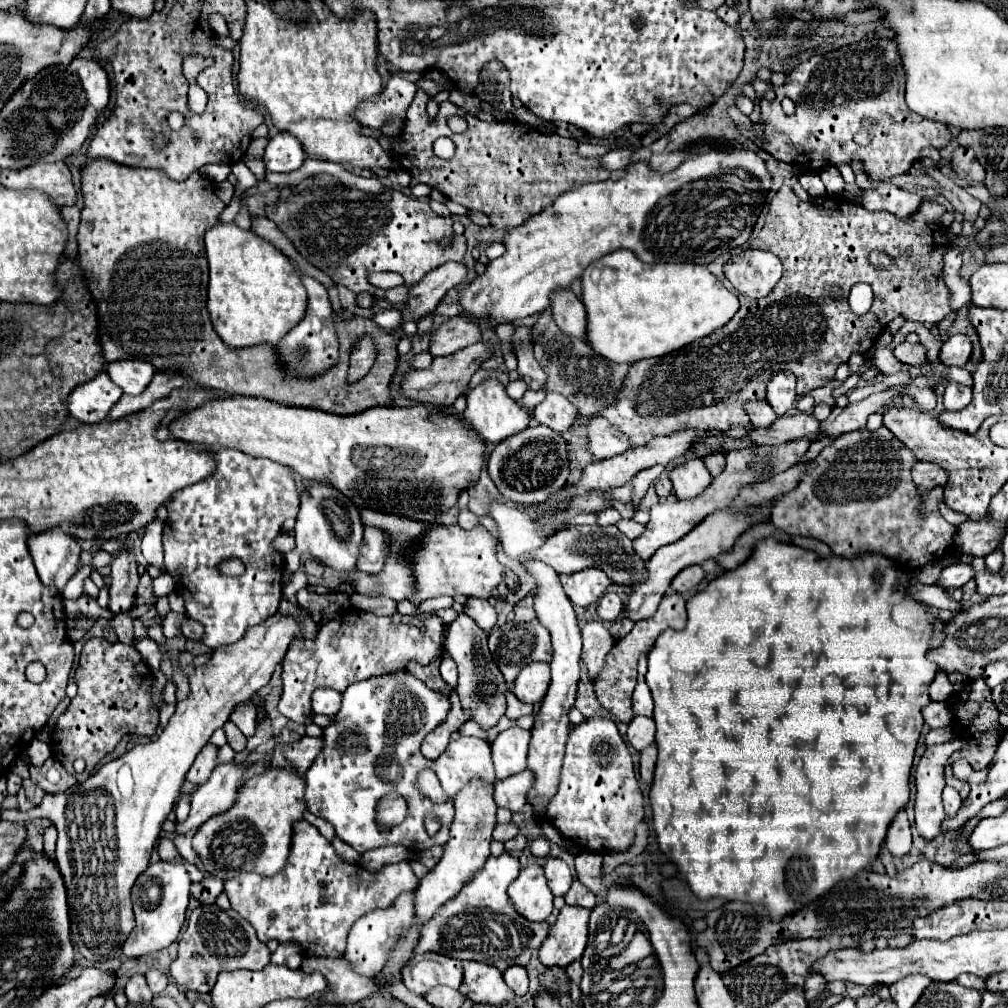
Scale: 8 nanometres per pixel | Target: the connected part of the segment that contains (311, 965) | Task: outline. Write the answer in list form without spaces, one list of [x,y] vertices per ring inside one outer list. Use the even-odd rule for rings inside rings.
[[[309,957],[303,959],[301,969],[305,973],[319,971],[325,975],[331,989],[325,1003],[357,1003],[363,999],[363,995],[381,989],[379,985],[373,983],[371,977],[359,977],[343,957],[339,959]]]

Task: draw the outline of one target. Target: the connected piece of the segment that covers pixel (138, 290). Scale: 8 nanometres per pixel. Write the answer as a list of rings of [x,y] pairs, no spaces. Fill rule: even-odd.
[[[89,159],[83,175],[85,209],[81,213],[81,225],[77,233],[79,241],[79,265],[85,271],[87,287],[93,293],[99,313],[99,337],[103,355],[107,361],[117,359],[145,359],[155,369],[167,369],[175,365],[191,383],[203,383],[219,393],[251,395],[271,401],[279,401],[295,407],[311,407],[335,415],[361,413],[371,407],[389,405],[389,381],[397,367],[397,339],[383,333],[371,319],[353,317],[337,323],[337,335],[341,343],[341,359],[325,375],[315,379],[291,379],[291,375],[277,365],[273,347],[255,345],[245,349],[229,349],[213,331],[207,311],[207,257],[203,235],[211,229],[225,203],[215,195],[213,181],[193,171],[185,181],[173,181],[167,173],[157,169],[131,169],[107,159]],[[361,335],[371,335],[377,345],[377,359],[365,379],[349,385],[349,353],[353,341]]]

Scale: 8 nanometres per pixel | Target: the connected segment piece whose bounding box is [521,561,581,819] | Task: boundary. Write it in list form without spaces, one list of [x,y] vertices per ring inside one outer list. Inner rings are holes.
[[[529,561],[521,563],[521,567],[531,573],[539,587],[535,589],[535,613],[539,621],[549,629],[551,641],[553,641],[553,661],[551,661],[551,685],[547,695],[543,697],[543,703],[539,707],[539,713],[535,715],[535,725],[531,729],[533,737],[529,743],[529,757],[527,757],[527,769],[535,775],[535,783],[527,793],[527,801],[533,807],[533,813],[537,819],[543,819],[547,803],[551,797],[557,793],[559,787],[559,773],[561,773],[561,763],[565,755],[565,743],[569,735],[569,719],[567,713],[575,703],[577,695],[577,681],[579,681],[579,655],[581,655],[581,631],[577,627],[575,611],[565,597],[563,587],[559,585],[559,575],[545,565],[539,565],[539,561]]]

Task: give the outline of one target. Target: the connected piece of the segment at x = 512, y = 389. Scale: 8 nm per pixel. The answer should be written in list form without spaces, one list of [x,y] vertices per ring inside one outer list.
[[[515,379],[515,381],[509,381],[507,383],[507,393],[513,397],[513,399],[523,399],[523,395],[525,395],[525,391],[527,391],[529,387],[527,387],[527,383],[523,381],[523,379]]]

